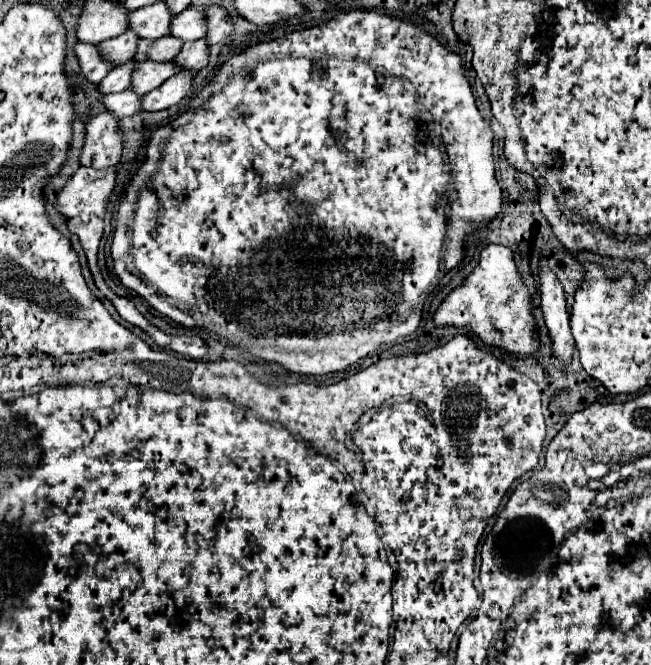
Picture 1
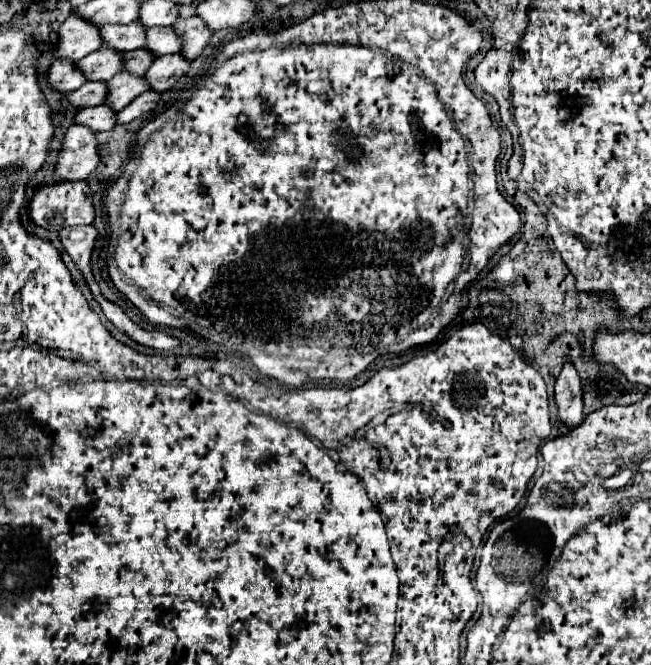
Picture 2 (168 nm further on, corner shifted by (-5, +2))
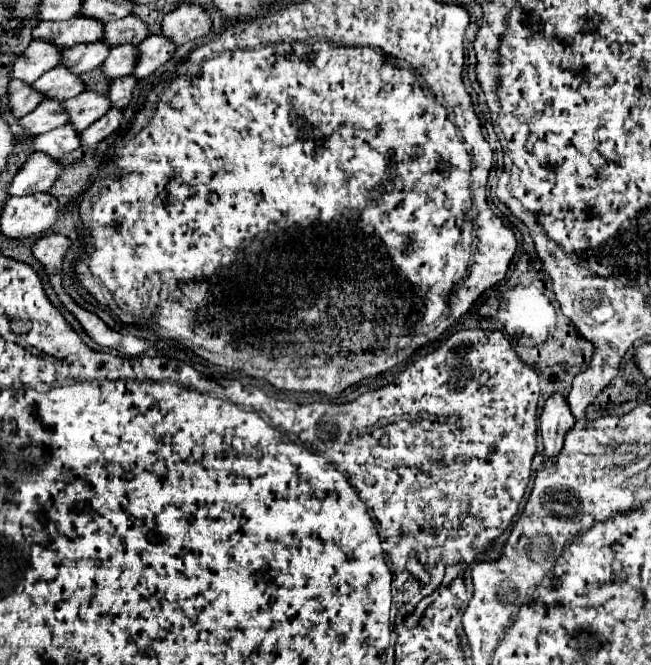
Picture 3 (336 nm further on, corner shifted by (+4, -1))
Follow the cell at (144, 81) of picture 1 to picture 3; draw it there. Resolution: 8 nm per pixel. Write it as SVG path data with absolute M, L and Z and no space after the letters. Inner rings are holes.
M80 93L64 101L62 109L68 115L70 125L76 131L82 131L110 109L110 101L106 95L100 95L100 93Z

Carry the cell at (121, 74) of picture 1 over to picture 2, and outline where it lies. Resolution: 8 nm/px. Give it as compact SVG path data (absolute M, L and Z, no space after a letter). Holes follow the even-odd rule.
M87 82L85 86L81 86L75 92L69 92L67 98L71 100L73 106L77 108L87 108L87 106L97 106L103 104L107 98L107 82Z

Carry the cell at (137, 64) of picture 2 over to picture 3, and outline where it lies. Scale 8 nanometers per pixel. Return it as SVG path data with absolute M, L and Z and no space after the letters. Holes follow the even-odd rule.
M92 69L88 73L80 75L80 81L84 83L86 91L96 91L96 93L106 93L110 81L104 81L104 77L100 77L100 69Z

